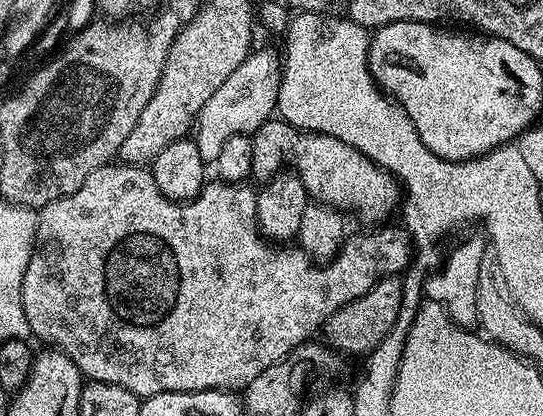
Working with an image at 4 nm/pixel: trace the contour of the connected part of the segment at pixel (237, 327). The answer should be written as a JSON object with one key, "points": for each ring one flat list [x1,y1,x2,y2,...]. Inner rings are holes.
{"points":[[107,164,100,167,96,172,92,172,92,176,88,176,88,180,84,180,84,184,80,184,75,194,52,200,52,204,37,211,38,227,34,247,28,260,28,268,24,272,20,292,24,316,28,320,31,335,46,342,42,344,53,344,57,349,64,351,78,365,83,379,123,386,142,400,162,392,230,392,235,389,233,386,245,387,247,382,260,376,264,368,272,368,272,364,284,361,296,347,311,341,321,331,322,325,342,306,364,296,364,292,371,290,380,280,401,275,413,259,414,243,410,241,410,233,398,224,382,224,377,228,366,228,363,234,351,233,343,241,335,258,329,259,325,264,319,264,297,245,275,244,262,237,256,216,257,199,255,187,250,187,250,184,210,180,191,202,173,202,162,195,160,188,156,188,156,180,145,165]]}

